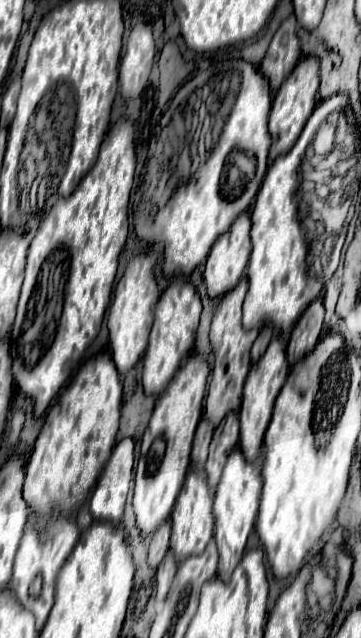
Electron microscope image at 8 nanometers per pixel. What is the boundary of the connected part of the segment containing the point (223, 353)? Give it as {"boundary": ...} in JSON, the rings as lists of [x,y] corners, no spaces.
{"boundary":[[[243,276],[233,290],[223,294],[223,298],[219,300],[219,304],[213,312],[209,338],[211,338],[211,344],[215,346],[215,364],[213,364],[211,384],[209,384],[209,392],[207,392],[207,400],[205,400],[205,414],[209,418],[223,418],[229,410],[237,410],[241,405],[245,376],[251,366],[249,350],[251,350],[253,340],[259,334],[257,328],[253,328],[249,332],[245,332],[241,328],[241,306],[243,306],[245,294],[247,294],[247,278]]]}

